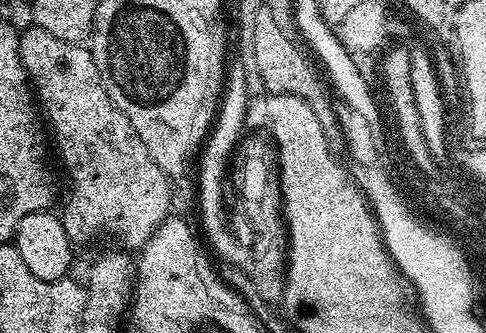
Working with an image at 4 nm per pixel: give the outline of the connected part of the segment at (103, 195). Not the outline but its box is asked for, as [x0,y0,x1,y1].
[18,24,171,250]

